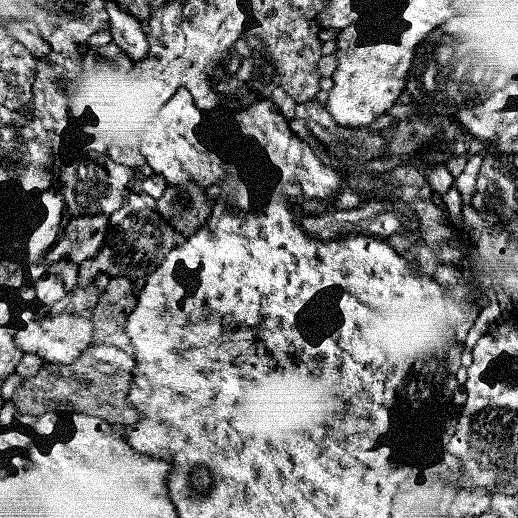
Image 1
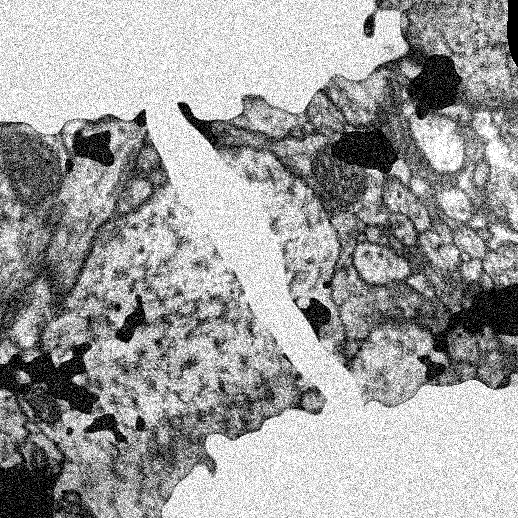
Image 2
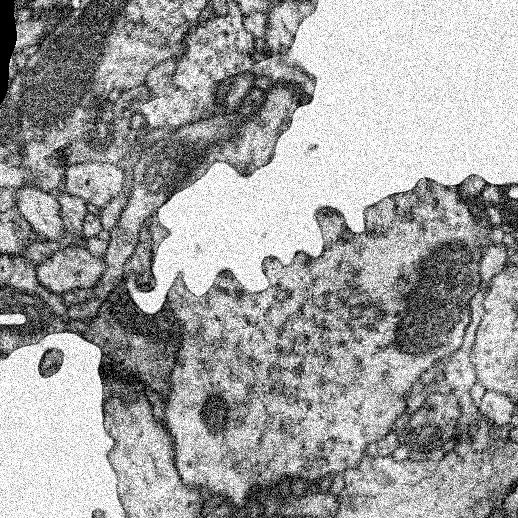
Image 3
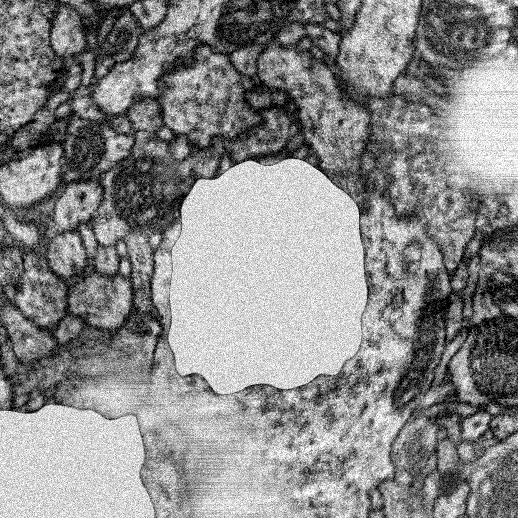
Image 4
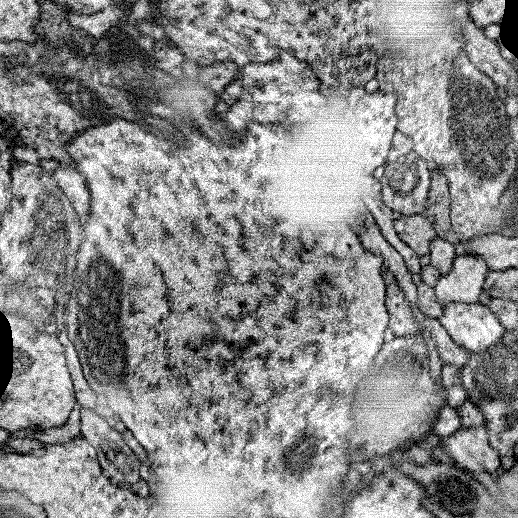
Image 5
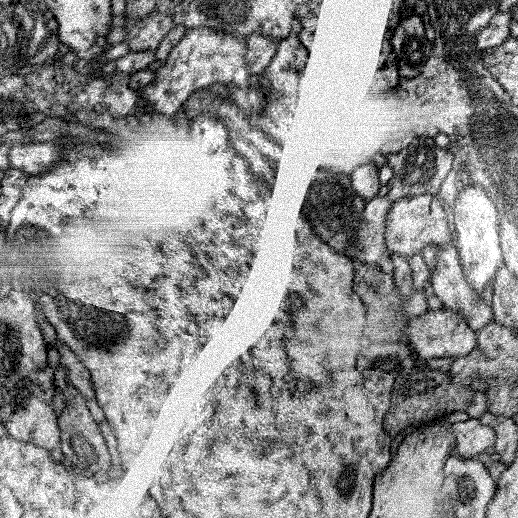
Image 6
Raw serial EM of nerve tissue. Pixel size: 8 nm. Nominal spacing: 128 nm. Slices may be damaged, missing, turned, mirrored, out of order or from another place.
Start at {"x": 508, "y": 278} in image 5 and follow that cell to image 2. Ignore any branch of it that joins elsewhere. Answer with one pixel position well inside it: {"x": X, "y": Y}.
{"x": 467, "y": 240}

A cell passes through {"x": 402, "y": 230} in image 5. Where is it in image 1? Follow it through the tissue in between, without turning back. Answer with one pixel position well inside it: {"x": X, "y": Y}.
{"x": 81, "y": 239}

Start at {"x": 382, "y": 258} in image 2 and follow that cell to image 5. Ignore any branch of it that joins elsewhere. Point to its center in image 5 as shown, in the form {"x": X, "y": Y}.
{"x": 473, "y": 327}

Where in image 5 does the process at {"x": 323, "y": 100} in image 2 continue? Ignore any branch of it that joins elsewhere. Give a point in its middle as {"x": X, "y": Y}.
{"x": 401, "y": 145}

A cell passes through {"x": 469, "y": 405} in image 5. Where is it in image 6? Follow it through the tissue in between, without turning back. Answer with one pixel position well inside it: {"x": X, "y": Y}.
{"x": 507, "y": 440}

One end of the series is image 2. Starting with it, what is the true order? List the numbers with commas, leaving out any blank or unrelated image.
2, 4, 1, 6, 3, 5

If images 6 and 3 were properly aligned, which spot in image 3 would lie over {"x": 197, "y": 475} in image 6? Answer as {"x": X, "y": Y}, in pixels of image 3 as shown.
{"x": 324, "y": 425}

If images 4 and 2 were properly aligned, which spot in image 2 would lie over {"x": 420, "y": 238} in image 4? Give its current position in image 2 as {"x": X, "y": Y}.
{"x": 12, "y": 280}

